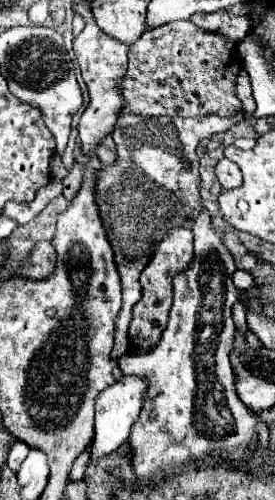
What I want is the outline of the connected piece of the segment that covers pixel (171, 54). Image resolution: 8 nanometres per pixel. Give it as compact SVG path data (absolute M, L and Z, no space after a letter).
M190 20L148 29L128 49L128 71L124 77L126 107L122 115L234 117L242 111L242 103L234 93L240 73L240 59L234 49L236 45L220 33L204 31Z

